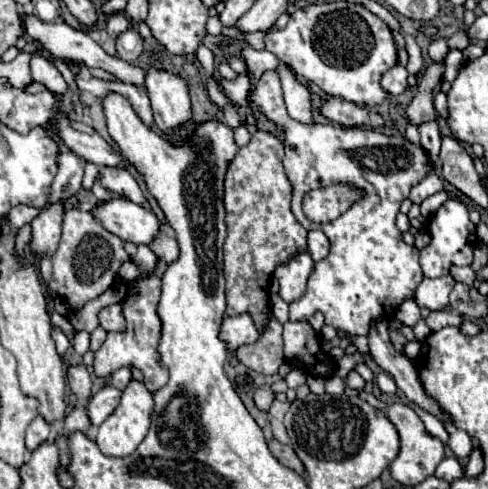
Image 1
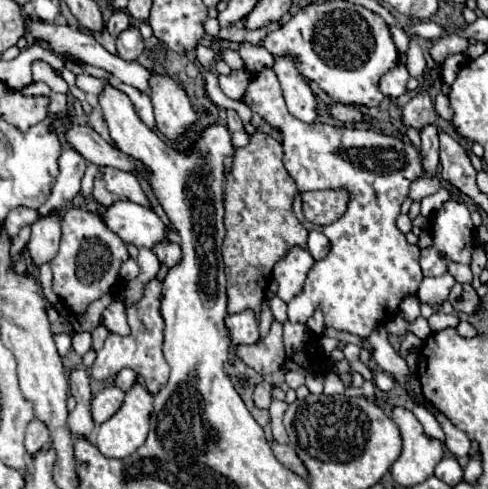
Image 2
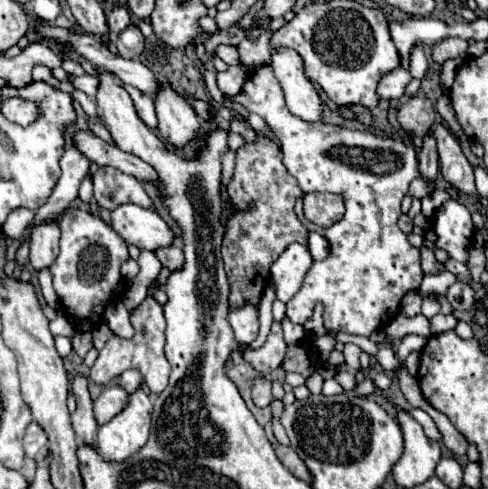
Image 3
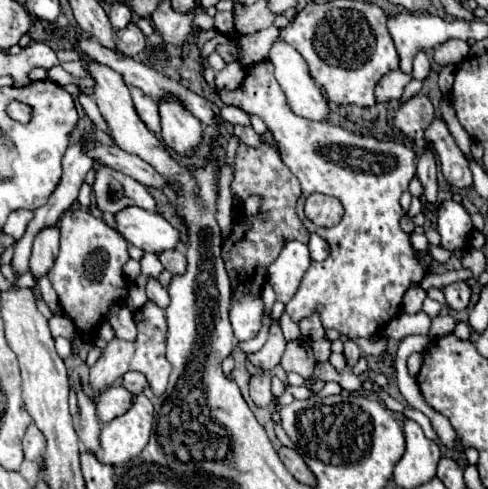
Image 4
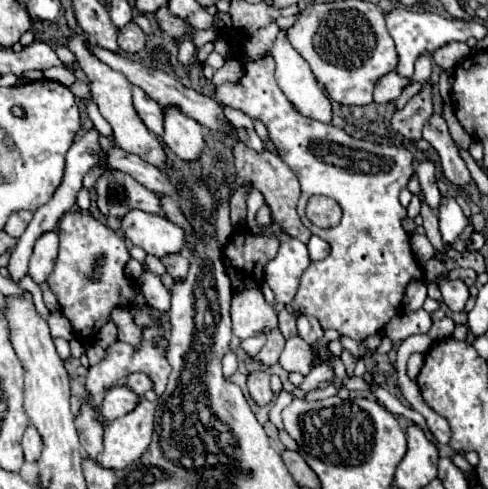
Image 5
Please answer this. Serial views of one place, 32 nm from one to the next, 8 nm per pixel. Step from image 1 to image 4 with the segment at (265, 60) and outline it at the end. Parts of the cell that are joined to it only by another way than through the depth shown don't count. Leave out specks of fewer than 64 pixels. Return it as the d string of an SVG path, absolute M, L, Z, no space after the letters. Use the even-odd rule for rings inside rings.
M270 26L266 30L258 30L252 36L244 36L238 44L238 60L242 66L258 64L268 58L268 50L278 38L280 30L276 26Z

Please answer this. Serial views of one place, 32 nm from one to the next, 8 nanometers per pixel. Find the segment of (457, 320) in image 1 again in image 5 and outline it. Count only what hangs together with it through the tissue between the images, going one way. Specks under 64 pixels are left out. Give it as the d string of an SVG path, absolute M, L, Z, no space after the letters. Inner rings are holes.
M446 316L446 318L442 318L440 322L434 322L434 324L432 324L428 336L430 336L432 340L444 340L444 338L450 338L452 332L454 332L454 322Z

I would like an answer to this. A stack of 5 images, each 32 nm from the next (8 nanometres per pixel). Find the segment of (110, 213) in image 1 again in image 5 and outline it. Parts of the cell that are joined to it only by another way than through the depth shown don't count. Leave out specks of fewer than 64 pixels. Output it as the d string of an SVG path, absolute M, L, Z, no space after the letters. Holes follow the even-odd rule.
M132 210L120 220L122 230L134 246L146 250L156 258L178 254L186 248L186 234L180 226L172 224L168 218Z

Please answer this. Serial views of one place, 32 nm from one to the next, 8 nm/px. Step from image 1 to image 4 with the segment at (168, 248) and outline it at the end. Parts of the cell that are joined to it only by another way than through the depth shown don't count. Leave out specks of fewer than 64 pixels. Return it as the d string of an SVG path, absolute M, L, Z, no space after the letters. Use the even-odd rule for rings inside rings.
M180 244L176 252L164 252L164 256L158 256L158 258L172 276L186 272L186 246L184 244Z

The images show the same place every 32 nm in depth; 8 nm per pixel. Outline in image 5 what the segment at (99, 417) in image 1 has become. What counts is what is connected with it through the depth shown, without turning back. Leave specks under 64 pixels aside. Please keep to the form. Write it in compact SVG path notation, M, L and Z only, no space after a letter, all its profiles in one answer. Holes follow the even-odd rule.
M112 386L108 390L108 396L104 398L104 404L102 404L102 416L112 422L116 418L122 418L126 414L130 414L140 402L140 396L136 392L132 392L130 388L126 386Z

